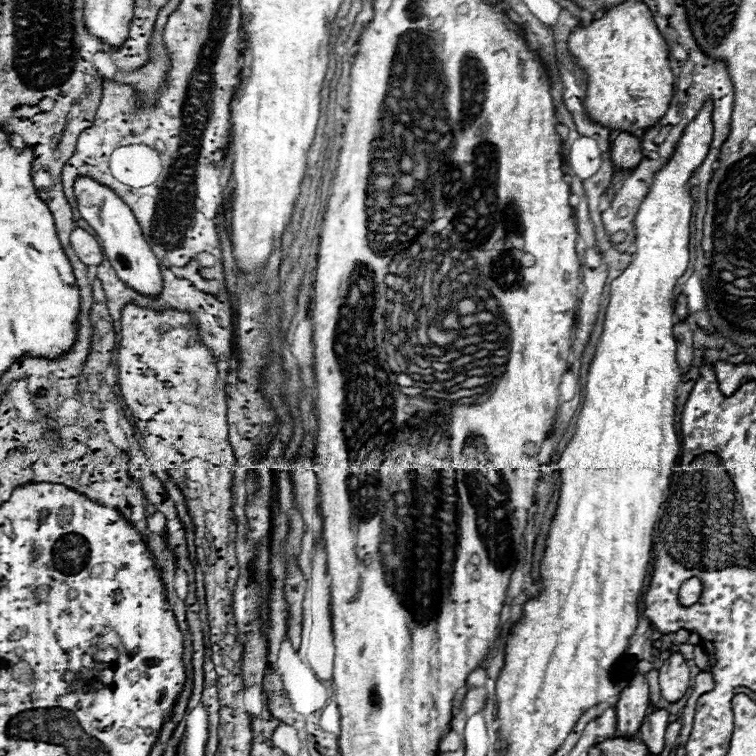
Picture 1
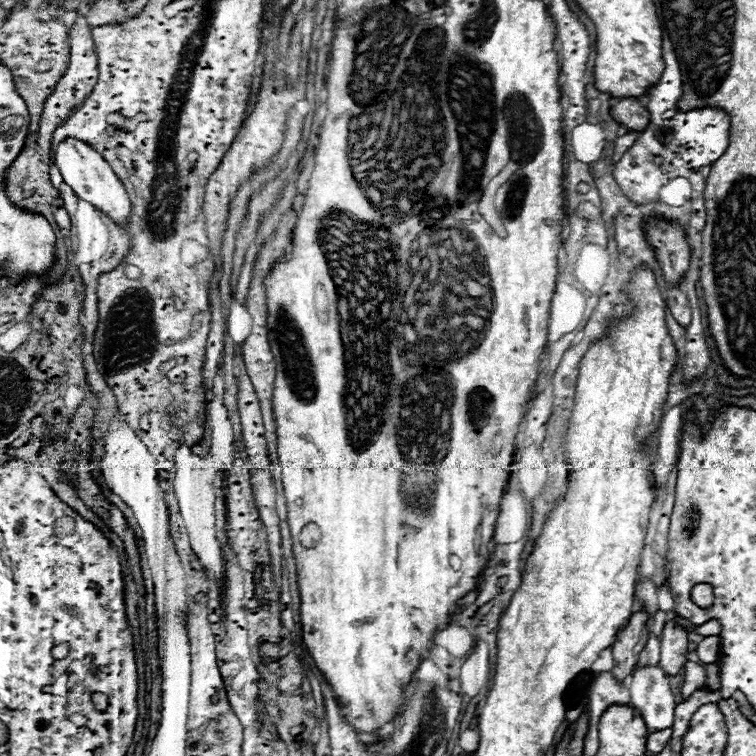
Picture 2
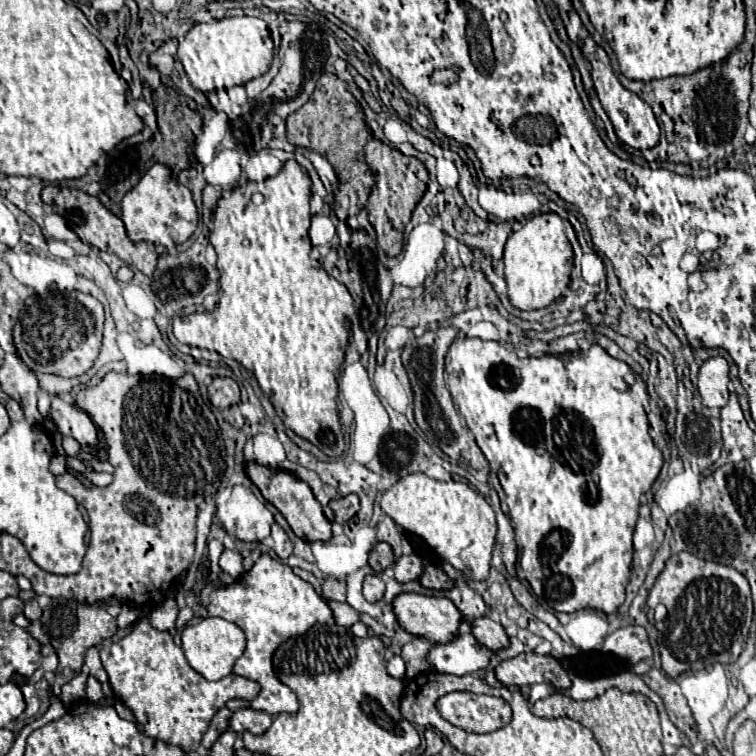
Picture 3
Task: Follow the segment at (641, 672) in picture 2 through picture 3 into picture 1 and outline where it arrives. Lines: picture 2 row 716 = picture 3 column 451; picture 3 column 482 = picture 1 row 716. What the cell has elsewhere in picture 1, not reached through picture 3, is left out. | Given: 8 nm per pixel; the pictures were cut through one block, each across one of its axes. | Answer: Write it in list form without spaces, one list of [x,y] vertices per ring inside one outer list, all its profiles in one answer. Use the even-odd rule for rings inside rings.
[[[652,708],[652,712],[644,718],[638,736],[648,746],[650,754],[660,754],[664,750],[664,734],[666,734],[668,718],[670,714],[660,708]]]

